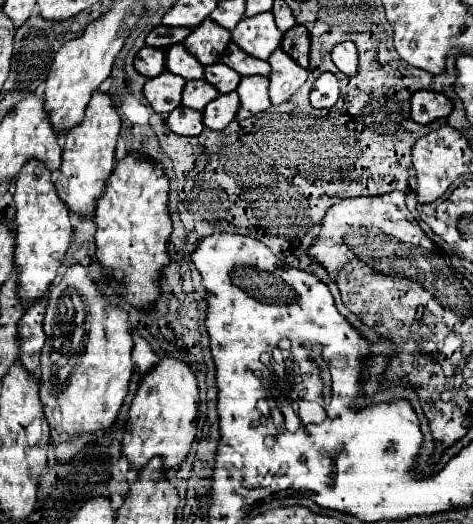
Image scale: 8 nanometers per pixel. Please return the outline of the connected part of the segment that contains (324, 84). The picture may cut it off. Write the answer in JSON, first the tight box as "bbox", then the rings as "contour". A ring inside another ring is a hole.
{"bbox":[311,72,339,108],"contour":[[[323,72],[311,90],[313,108],[331,108],[339,100],[339,78],[331,72]]]}

